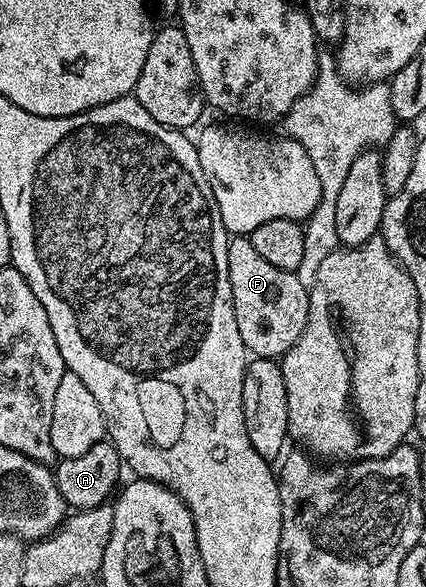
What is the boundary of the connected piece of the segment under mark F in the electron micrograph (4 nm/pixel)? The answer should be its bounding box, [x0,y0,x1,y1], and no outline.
[228,238,310,359]

